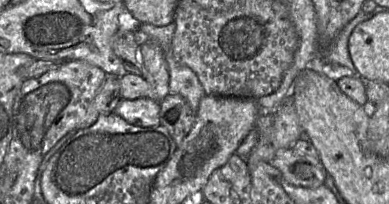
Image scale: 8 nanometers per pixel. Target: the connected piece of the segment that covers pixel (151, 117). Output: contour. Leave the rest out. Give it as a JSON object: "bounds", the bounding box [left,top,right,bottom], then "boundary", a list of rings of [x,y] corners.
{"bounds":[112,98,160,127],"boundary":[[[150,98],[121,99],[112,112],[136,126],[152,127],[160,125],[160,104]]]}

